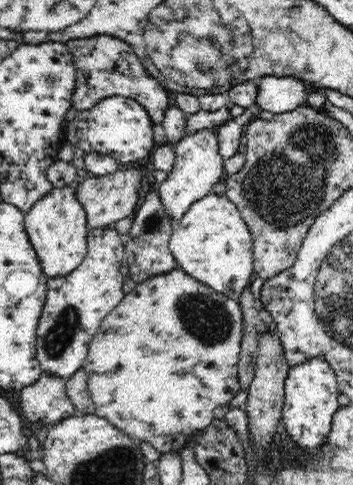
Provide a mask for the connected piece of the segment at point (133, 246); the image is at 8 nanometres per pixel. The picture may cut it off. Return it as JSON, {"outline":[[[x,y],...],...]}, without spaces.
{"outline":[[[154,181],[149,184],[144,202],[140,204],[138,210],[134,210],[132,218],[132,229],[127,234],[123,234],[121,239],[125,249],[124,263],[130,269],[129,275],[133,282],[137,284],[151,276],[175,270],[178,267],[177,261],[172,255],[172,251],[169,250],[169,241],[172,233],[174,233],[172,226],[174,220],[170,217],[170,213],[166,211],[162,197],[160,197],[160,191],[158,191],[158,185]]]}

